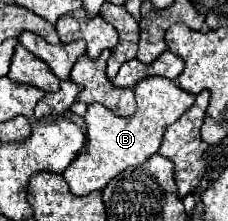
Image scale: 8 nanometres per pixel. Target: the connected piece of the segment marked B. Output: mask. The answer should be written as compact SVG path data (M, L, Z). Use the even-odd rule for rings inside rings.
M147 77L135 87L137 111L133 117L117 117L99 103L89 105L85 113L87 141L77 155L77 159L65 169L63 179L69 191L77 197L101 191L113 177L117 177L127 167L137 167L157 153L165 129L175 123L195 101L195 95L183 91L177 83L167 77Z

